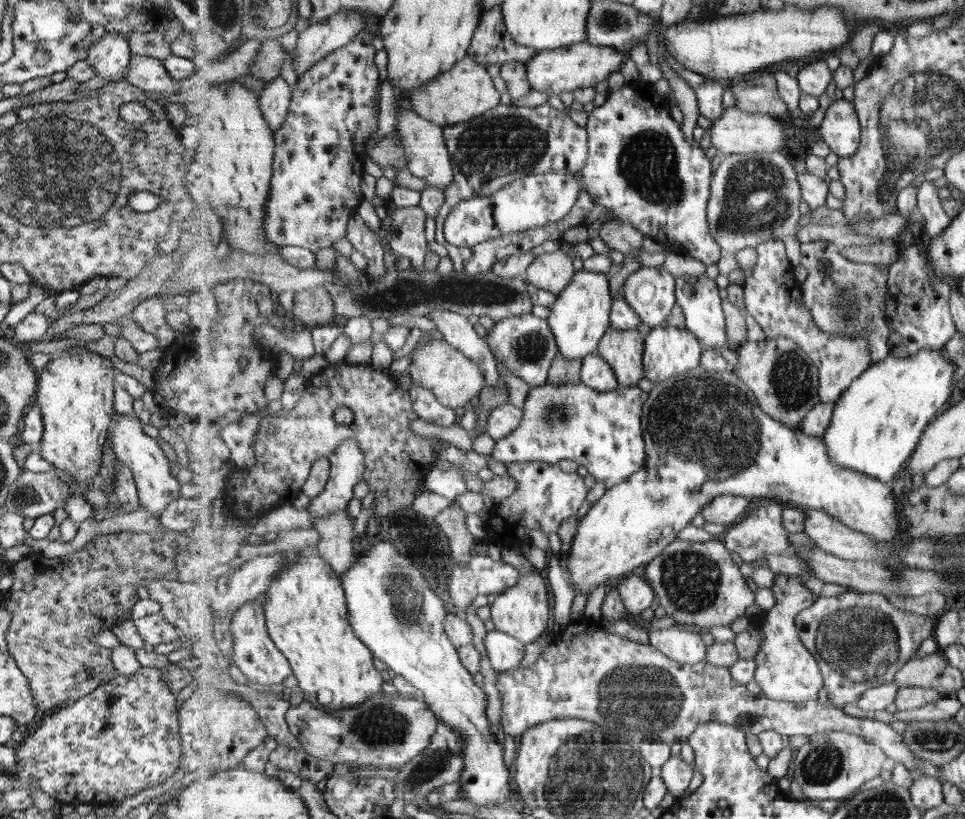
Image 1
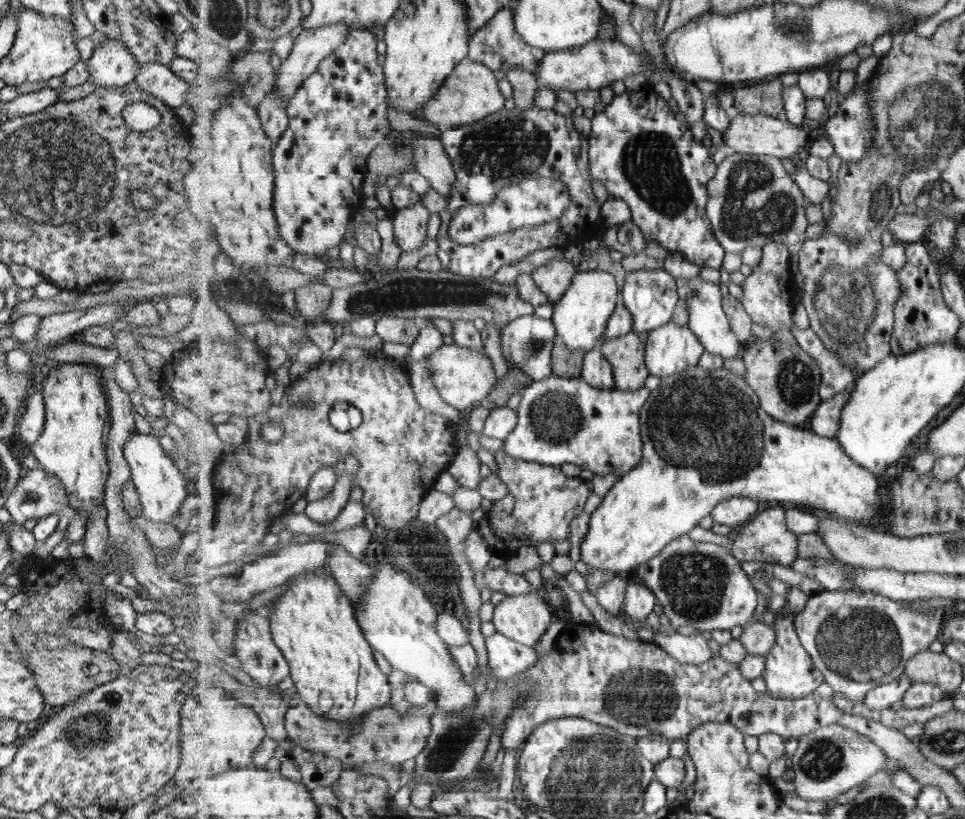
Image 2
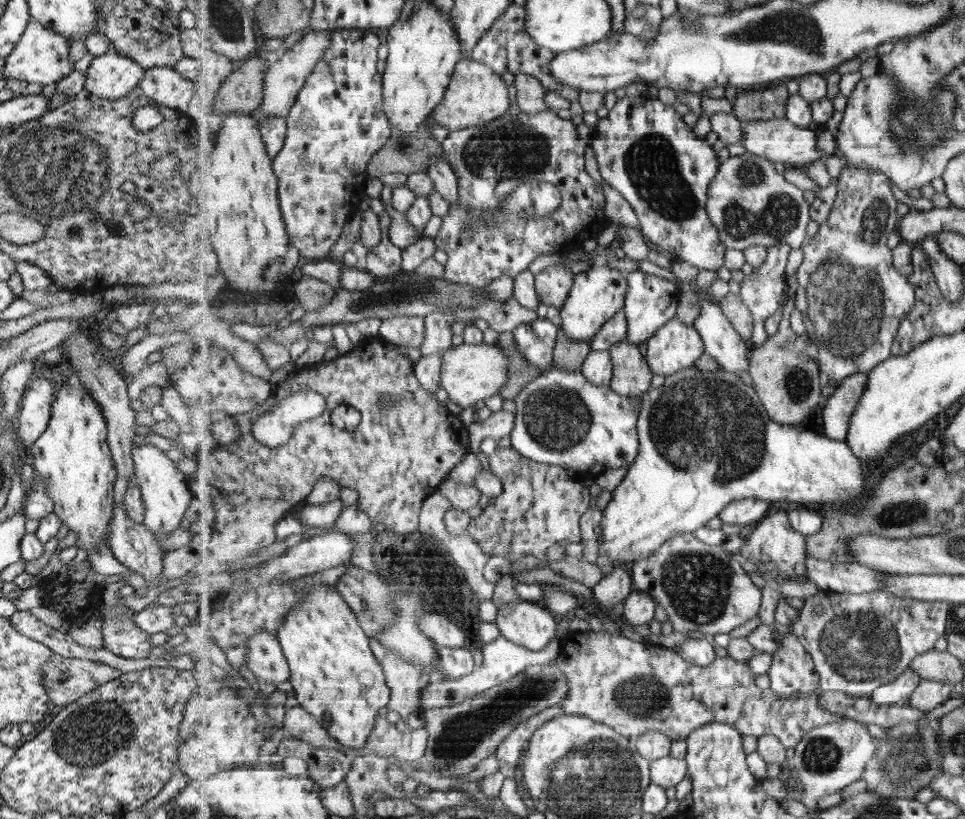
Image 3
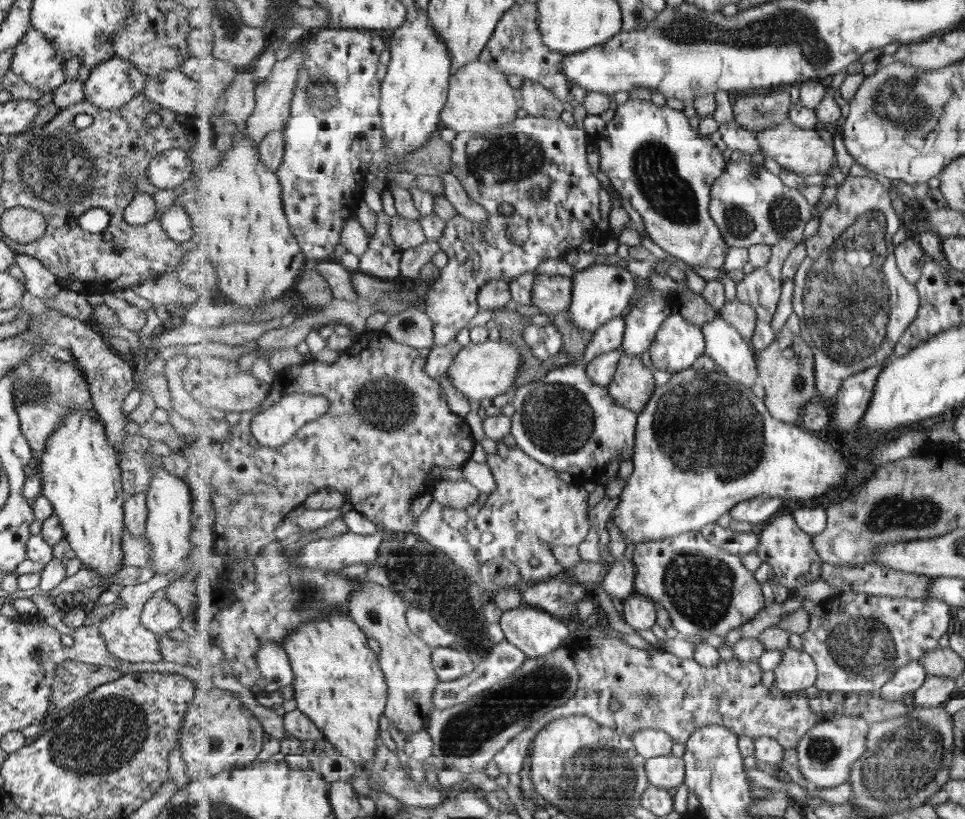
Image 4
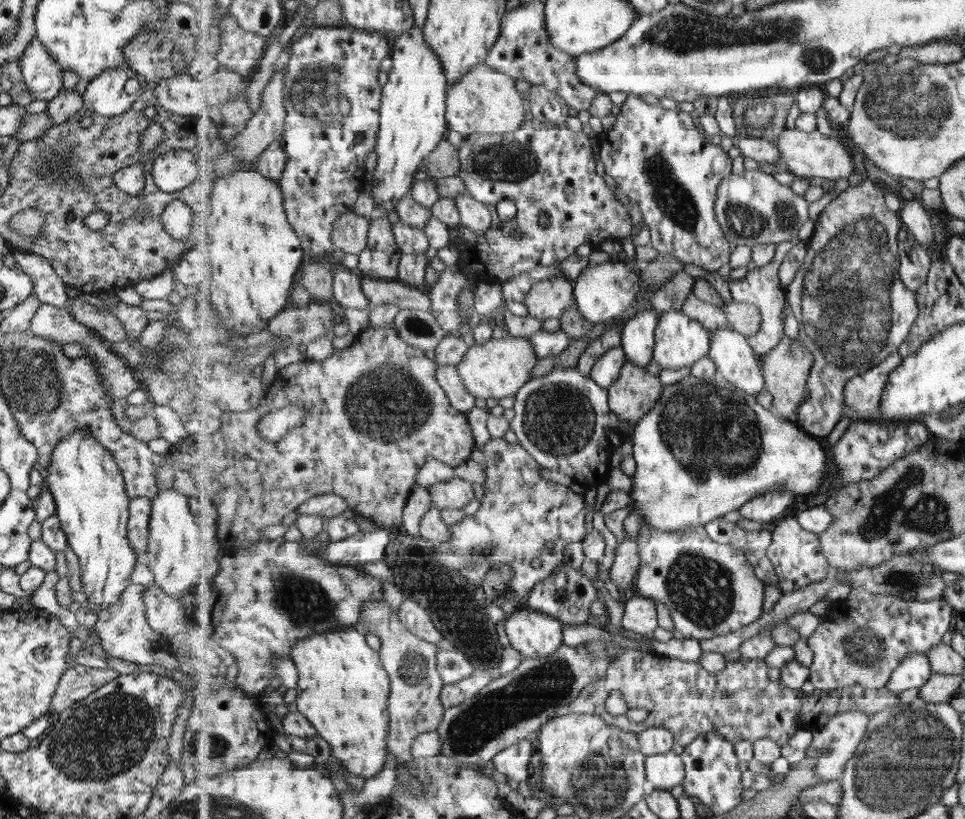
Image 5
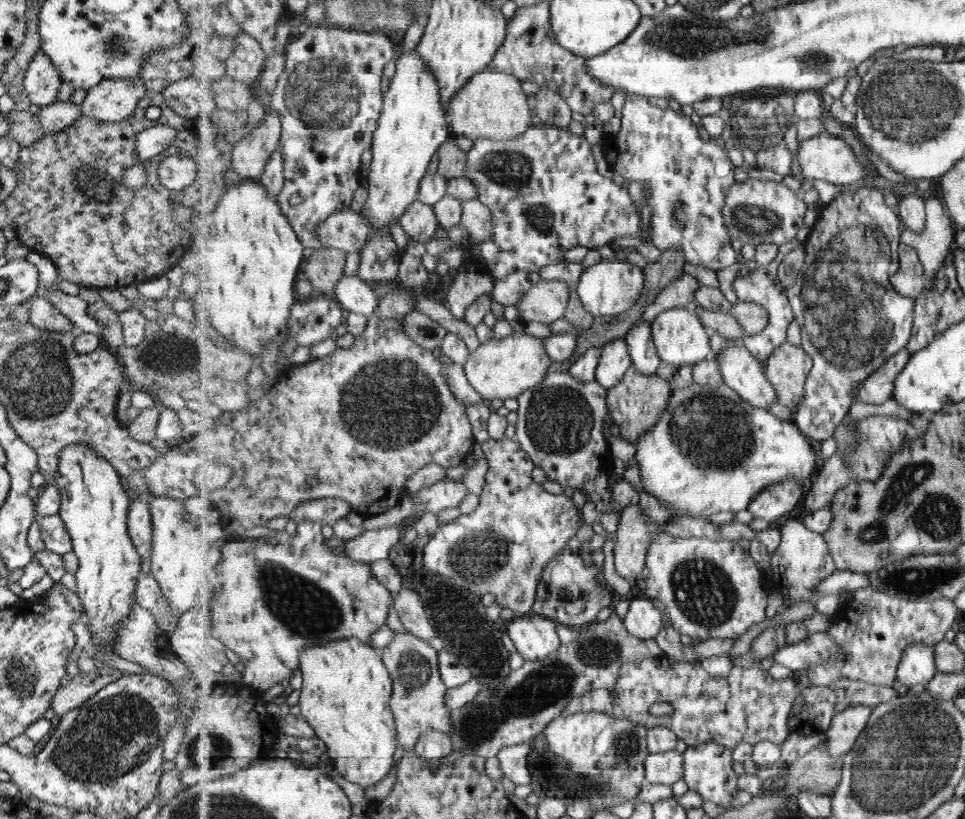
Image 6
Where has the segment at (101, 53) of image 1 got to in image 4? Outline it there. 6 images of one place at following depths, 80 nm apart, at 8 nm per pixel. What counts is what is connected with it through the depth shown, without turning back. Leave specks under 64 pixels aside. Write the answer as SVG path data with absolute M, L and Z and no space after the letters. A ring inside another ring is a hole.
M117 56L109 57L89 70L88 78L82 83L83 100L103 110L115 110L141 93L147 76L141 74L130 62Z

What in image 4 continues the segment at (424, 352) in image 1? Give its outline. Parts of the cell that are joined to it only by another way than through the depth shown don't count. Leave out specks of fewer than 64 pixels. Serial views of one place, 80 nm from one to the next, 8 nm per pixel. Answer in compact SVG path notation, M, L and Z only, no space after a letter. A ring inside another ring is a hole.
M489 340L485 343L470 342L458 352L452 365L448 368L447 374L456 390L461 392L469 401L477 402L477 400L485 400L485 398L495 398L499 394L511 397L511 390L515 386L521 365L521 354L515 345L506 344L499 340L495 342Z

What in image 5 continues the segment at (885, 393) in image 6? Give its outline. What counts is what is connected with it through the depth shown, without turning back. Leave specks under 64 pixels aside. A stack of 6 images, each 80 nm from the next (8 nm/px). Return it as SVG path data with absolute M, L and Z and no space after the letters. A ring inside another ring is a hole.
M894 352L869 371L855 375L853 380L846 384L843 395L854 421L874 416L880 408L880 400L889 375L903 359L901 353Z

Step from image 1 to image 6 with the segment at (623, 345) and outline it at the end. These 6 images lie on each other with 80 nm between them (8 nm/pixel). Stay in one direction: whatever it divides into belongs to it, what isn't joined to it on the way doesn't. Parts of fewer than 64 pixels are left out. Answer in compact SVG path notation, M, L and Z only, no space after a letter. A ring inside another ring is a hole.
M631 366L621 383L608 389L607 404L612 414L612 420L621 428L621 434L629 442L636 444L642 434L650 431L666 413L673 389L665 378L657 375L646 375Z

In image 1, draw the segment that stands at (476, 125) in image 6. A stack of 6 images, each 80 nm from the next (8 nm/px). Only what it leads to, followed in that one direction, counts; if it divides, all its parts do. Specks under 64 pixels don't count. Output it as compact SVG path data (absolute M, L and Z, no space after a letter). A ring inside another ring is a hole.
M469 54L455 63L451 70L440 74L437 78L430 80L430 83L425 83L420 89L413 91L408 99L408 104L423 118L443 128L477 118L499 106L499 102L501 102L501 94L495 88L486 65L479 64L479 61Z

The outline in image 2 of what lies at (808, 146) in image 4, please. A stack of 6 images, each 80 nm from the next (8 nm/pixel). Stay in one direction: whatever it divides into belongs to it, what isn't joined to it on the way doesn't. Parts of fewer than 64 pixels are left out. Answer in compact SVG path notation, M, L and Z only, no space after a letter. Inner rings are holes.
M733 110L733 118L729 128L721 134L726 149L730 152L752 155L776 156L780 159L793 158L807 146L807 138L812 138L801 129L799 125L793 124L786 117L770 117L767 114L755 115L745 114Z

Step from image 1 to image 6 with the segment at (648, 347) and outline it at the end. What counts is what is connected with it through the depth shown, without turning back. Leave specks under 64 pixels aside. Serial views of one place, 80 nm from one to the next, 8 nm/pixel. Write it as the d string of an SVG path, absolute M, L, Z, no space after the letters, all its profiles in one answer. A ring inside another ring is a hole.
M677 307L662 312L655 321L651 322L651 332L653 332L654 344L658 348L659 356L675 368L688 364L693 366L707 359L712 351L711 332L706 329L691 307Z

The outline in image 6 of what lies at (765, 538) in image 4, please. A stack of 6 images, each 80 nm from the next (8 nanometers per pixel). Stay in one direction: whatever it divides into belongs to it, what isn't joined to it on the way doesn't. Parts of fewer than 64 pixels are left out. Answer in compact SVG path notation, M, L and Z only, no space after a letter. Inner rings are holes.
M789 518L780 528L782 543L771 556L773 578L781 585L782 594L797 601L808 601L814 595L822 580L829 578L838 570L834 556L830 553L830 544L826 537L810 528L801 519Z

